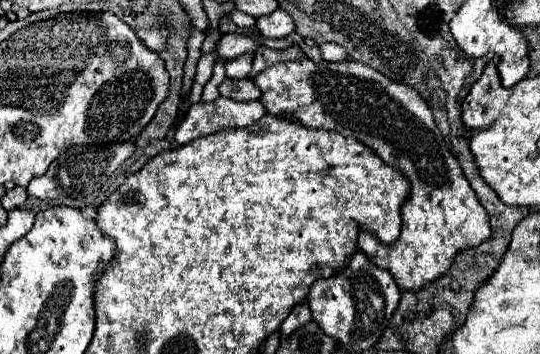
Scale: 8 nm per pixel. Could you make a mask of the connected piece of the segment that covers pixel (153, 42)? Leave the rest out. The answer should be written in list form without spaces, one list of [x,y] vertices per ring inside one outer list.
[[[136,29],[136,35],[150,51],[160,53],[162,49],[166,49],[166,29]]]

